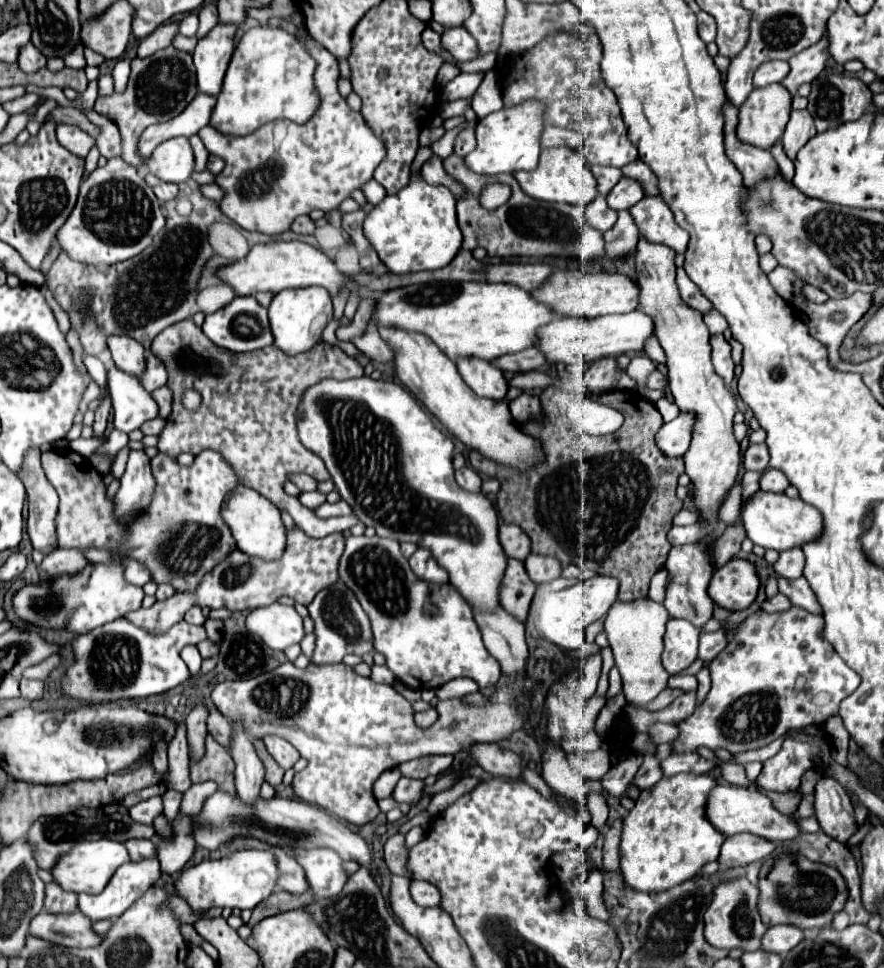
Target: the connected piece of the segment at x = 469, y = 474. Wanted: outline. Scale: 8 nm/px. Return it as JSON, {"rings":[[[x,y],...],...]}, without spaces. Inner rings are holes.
{"rings":[[[462,467],[456,471],[456,481],[462,489],[466,491],[480,491],[480,485],[482,485],[482,479],[480,475],[472,469],[472,467]]]}

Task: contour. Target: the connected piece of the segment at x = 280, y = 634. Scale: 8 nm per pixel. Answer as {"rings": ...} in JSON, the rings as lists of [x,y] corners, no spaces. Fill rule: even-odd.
{"rings":[[[278,601],[266,607],[252,609],[246,617],[246,629],[258,635],[268,647],[278,651],[300,643],[304,637],[302,617],[294,607],[286,607]]]}

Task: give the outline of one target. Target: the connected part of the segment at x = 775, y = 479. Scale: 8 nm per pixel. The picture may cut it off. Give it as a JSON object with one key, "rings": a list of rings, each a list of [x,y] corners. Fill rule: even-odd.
{"rings":[[[766,469],[766,475],[760,479],[760,487],[762,487],[762,491],[784,493],[788,485],[790,485],[790,483],[788,483],[786,475],[782,475],[782,471],[774,471],[774,469]]]}

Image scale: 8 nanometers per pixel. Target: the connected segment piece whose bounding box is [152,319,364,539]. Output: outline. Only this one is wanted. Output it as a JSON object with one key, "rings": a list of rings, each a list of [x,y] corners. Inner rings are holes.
{"rings":[[[192,319],[174,323],[156,335],[152,341],[152,353],[166,363],[168,387],[174,391],[174,409],[160,433],[160,453],[168,457],[178,457],[180,453],[196,457],[206,449],[220,453],[246,487],[256,489],[276,507],[286,509],[308,537],[322,539],[332,533],[344,533],[358,523],[356,515],[318,519],[312,509],[298,501],[298,497],[288,497],[282,487],[290,473],[306,473],[316,481],[330,479],[322,461],[306,451],[298,439],[298,399],[302,389],[322,379],[362,377],[364,369],[360,363],[328,343],[318,343],[310,351],[298,355],[286,355],[276,345],[248,353],[226,351],[214,345]],[[188,389],[198,391],[202,397],[196,411],[188,411],[182,405],[182,393]]]}

